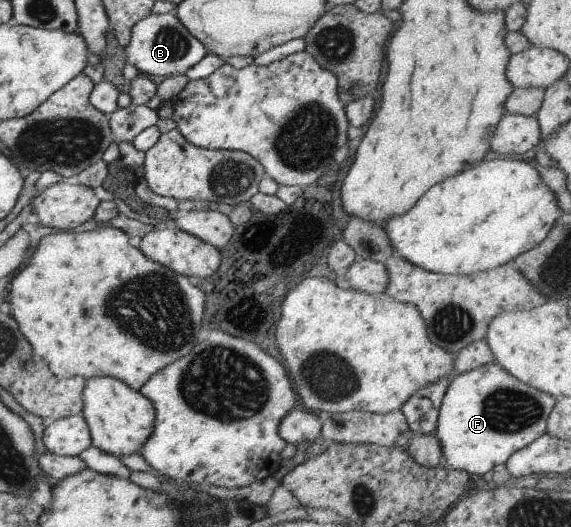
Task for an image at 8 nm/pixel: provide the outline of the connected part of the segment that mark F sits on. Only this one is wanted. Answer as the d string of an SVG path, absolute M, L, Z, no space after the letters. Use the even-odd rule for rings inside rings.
M494 363L453 375L440 399L436 429L433 432L440 443L444 466L465 474L481 475L496 465L504 464L514 451L522 449L524 445L532 443L536 437L545 433L546 419L554 403L555 400L550 395L532 389L526 383L520 383L508 371Z

